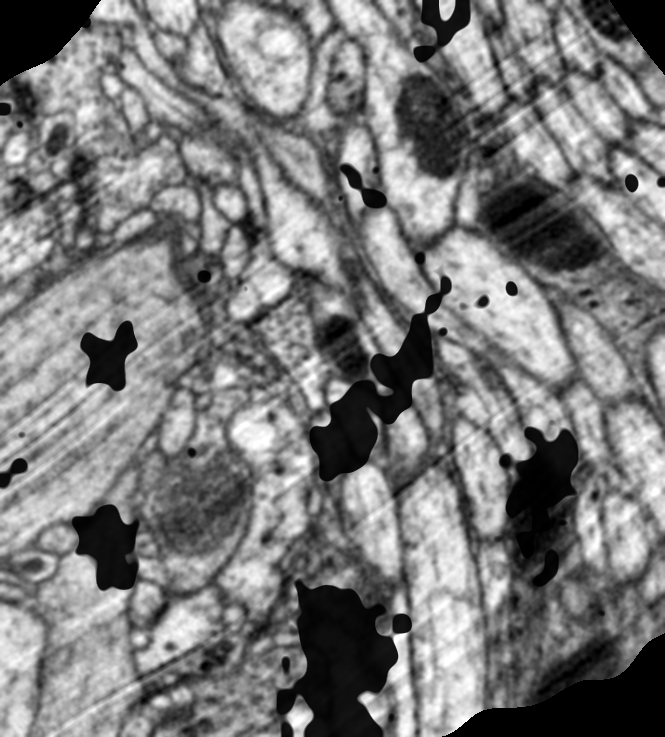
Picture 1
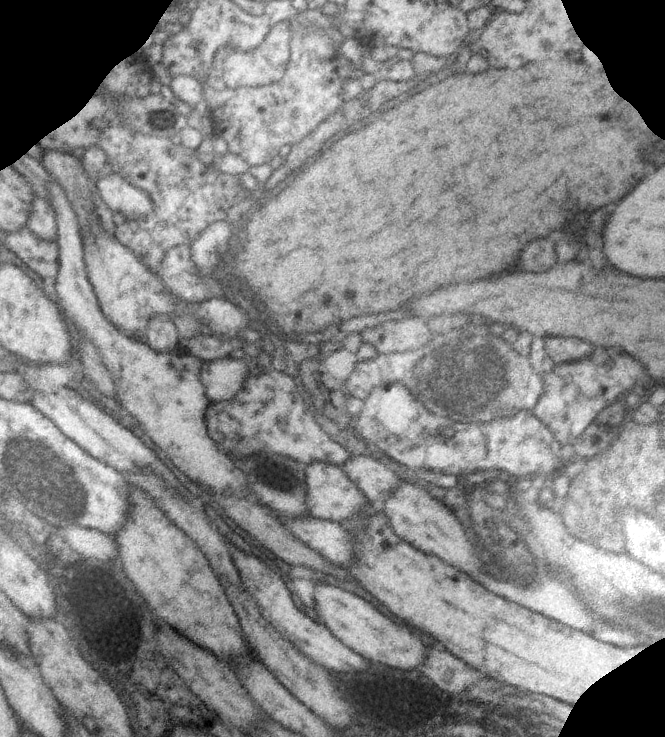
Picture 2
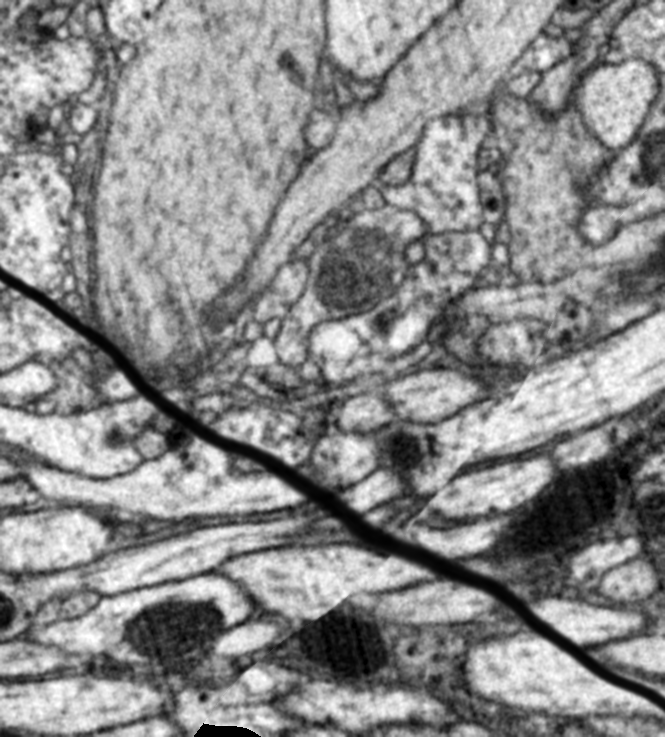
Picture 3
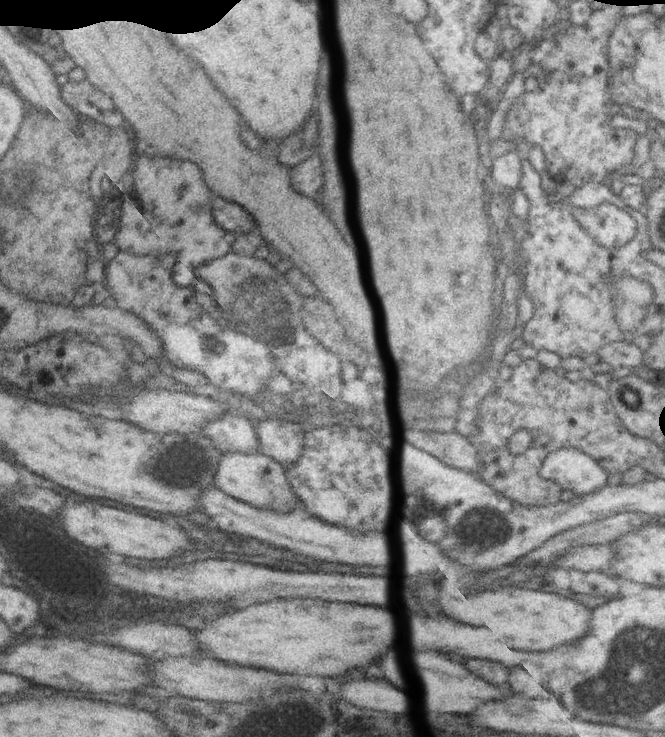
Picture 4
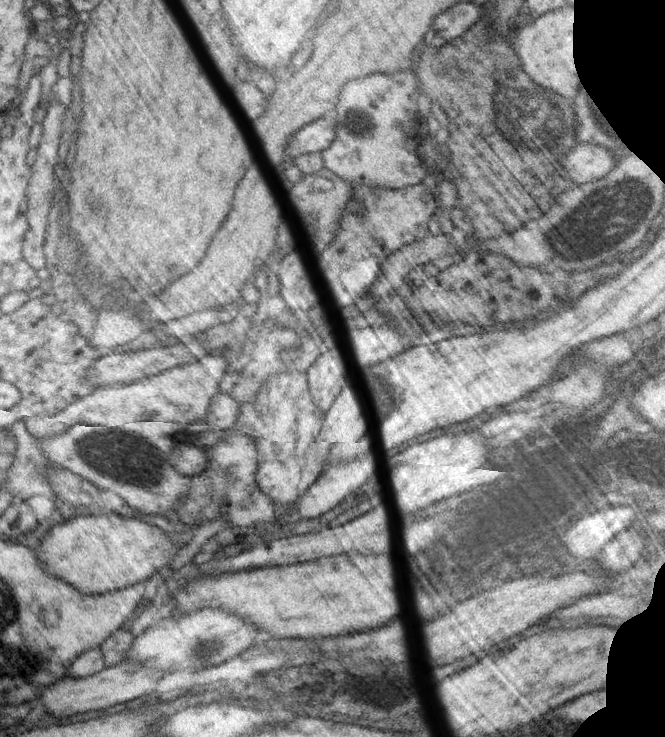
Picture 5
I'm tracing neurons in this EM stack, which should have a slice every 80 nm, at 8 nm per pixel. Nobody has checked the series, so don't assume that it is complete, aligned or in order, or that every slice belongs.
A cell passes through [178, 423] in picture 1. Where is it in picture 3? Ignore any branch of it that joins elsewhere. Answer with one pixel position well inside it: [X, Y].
[288, 286]

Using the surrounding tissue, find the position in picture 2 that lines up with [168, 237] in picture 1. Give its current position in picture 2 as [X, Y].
[208, 272]

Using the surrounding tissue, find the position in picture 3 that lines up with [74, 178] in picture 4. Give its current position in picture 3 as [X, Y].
[529, 156]

